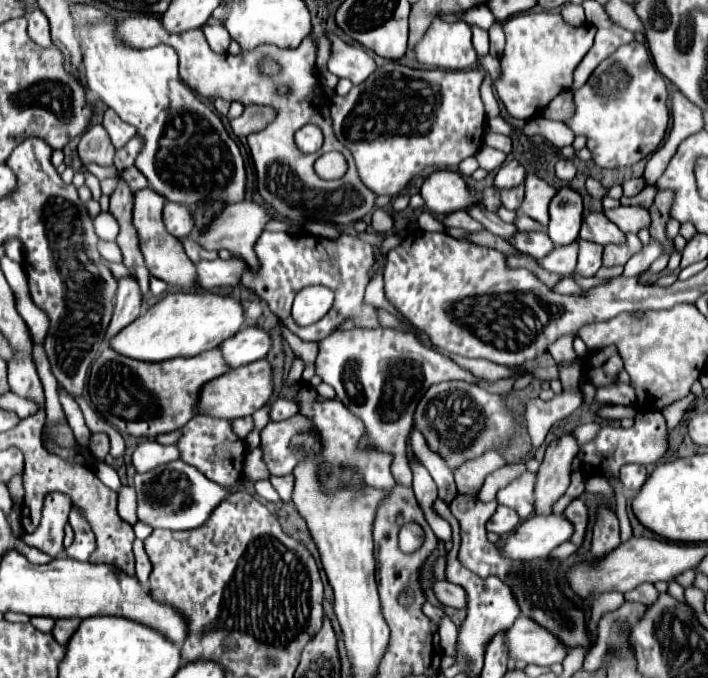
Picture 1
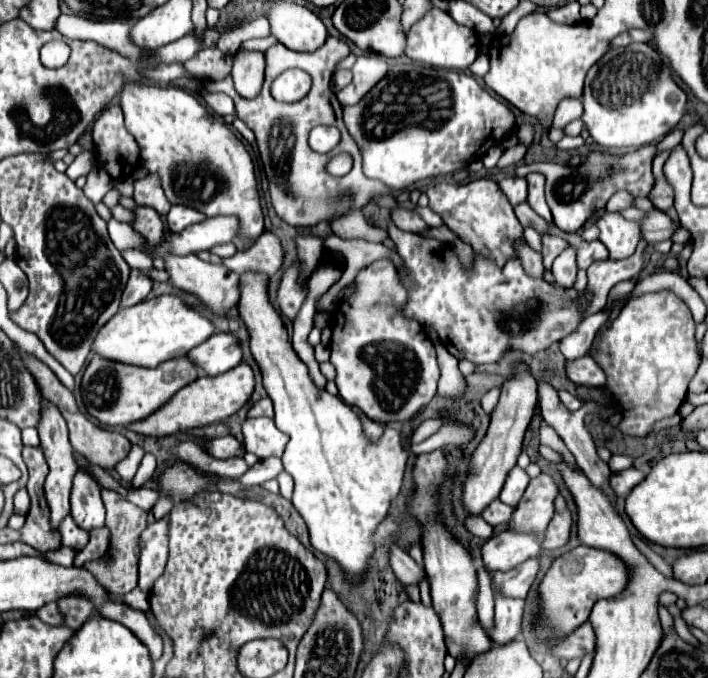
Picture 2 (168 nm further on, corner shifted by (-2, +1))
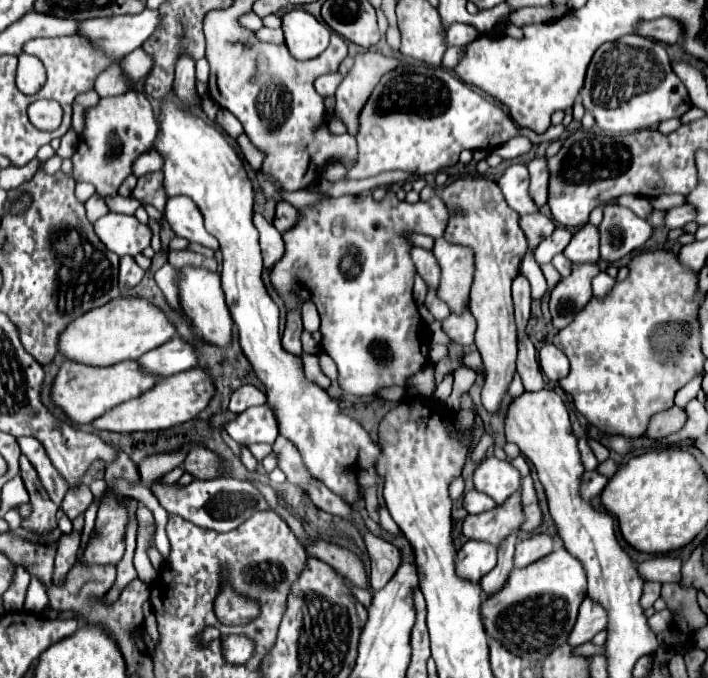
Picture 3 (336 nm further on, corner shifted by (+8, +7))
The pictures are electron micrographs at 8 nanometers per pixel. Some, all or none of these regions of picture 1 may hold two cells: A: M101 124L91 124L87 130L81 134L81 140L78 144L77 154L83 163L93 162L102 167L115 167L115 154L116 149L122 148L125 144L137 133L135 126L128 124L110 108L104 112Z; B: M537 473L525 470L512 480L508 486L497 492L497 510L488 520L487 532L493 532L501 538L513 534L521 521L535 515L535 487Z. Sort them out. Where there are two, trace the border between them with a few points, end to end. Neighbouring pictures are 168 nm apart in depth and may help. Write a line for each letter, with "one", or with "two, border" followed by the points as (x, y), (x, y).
A: two, border (101, 123), (111, 143), (117, 148)
B: two, border (499, 505), (503, 504), (511, 507), (521, 520)

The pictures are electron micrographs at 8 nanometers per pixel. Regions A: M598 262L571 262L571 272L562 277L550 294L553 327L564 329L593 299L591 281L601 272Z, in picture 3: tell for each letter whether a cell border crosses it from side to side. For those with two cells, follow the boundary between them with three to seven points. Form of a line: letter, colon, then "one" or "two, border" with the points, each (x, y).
A: one

